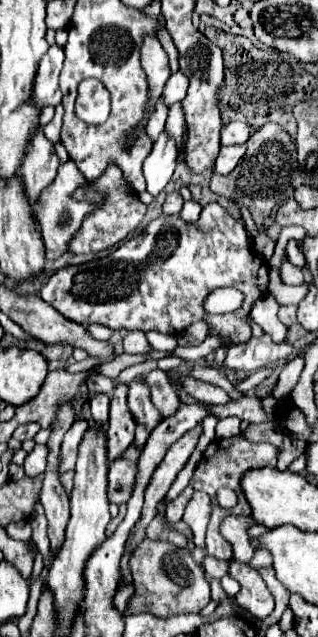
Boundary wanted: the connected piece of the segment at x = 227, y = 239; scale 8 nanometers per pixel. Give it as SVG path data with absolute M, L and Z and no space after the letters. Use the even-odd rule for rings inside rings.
M209 202L207 206L203 206L199 220L193 224L181 220L179 216L159 216L157 220L149 222L139 236L129 238L109 256L77 266L59 268L45 280L39 296L47 304L51 304L59 314L81 326L95 322L111 330L143 330L143 332L159 330L163 334L175 336L175 332L187 330L193 322L207 320L211 324L211 334L227 336L231 340L229 346L233 346L249 340L251 326L247 322L247 316L251 312L253 302L267 294L267 284L269 284L269 264L249 246L245 226L237 222L223 206L219 206L217 202ZM225 286L237 288L245 296L243 304L233 314L205 312L203 308L205 298L215 288Z

